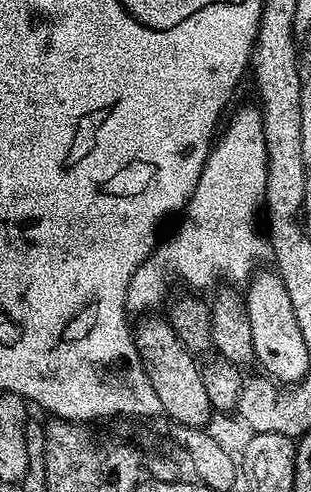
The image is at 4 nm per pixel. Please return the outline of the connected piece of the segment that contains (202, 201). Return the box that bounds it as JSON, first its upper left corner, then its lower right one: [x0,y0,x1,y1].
[128,106,268,313]

